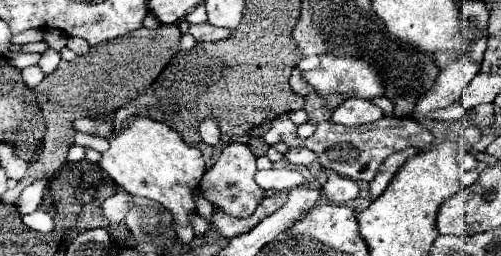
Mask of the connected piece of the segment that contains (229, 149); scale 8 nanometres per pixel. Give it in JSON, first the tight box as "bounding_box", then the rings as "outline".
{"bounding_box":[200,141,264,217],"outline":[[[234,141],[234,143],[224,145],[218,161],[204,173],[200,189],[202,189],[204,197],[212,203],[214,209],[224,211],[232,217],[250,217],[256,211],[256,207],[260,205],[260,201],[264,199],[264,189],[254,181],[256,171],[258,171],[256,157],[252,155],[250,147]]]}

